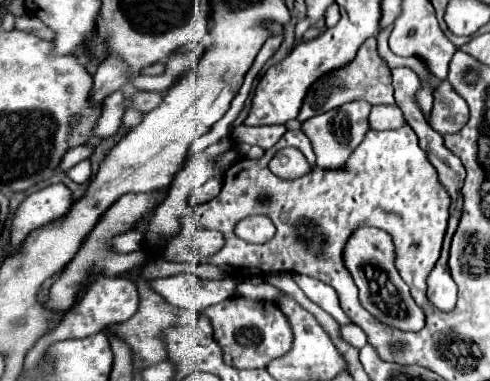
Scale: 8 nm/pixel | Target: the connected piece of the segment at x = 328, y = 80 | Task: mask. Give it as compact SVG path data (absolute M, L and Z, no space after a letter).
M371 36L369 40L363 42L363 46L359 48L359 54L357 58L345 66L345 68L339 68L331 74L325 74L321 80L317 80L309 94L305 96L305 102L303 102L303 108L297 116L299 122L305 122L317 114L323 114L323 112L329 112L331 108L339 108L341 104L345 102L351 102L351 100L367 100L371 104L395 104L393 100L393 86L391 86L391 72L389 68L381 62L379 54L377 54L377 42L375 38Z

